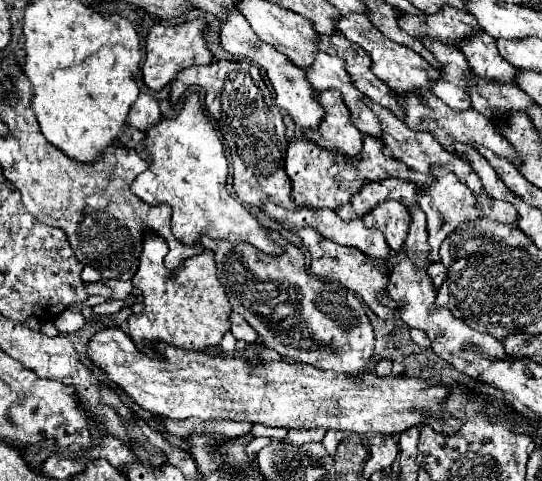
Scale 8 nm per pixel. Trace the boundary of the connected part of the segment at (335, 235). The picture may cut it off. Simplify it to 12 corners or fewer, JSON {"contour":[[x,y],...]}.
{"contour":[[333,209],[261,211],[291,227],[311,227],[329,241],[387,257],[383,233],[363,221],[345,223]]}

